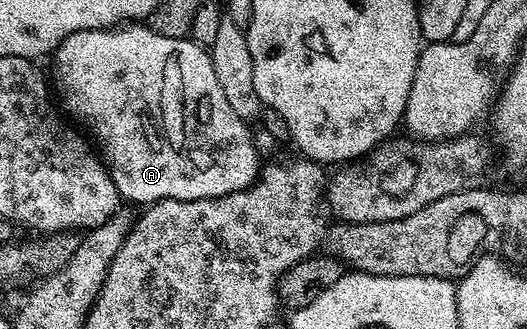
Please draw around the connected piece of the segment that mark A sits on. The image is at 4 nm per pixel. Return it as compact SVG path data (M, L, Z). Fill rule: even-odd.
M125 22L115 28L91 28L90 30L82 30L81 32L75 32L74 34L70 34L66 39L62 41L56 47L54 55L51 57L52 60L52 72L56 75L56 84L54 80L54 88L60 91L60 100L59 103L62 105L64 103L63 111L67 113L69 117L73 121L77 120L75 123L77 125L85 124L86 127L89 128L90 131L96 135L95 143L98 145L99 155L102 157L105 168L108 169L108 173L110 174L110 178L114 182L114 186L118 190L118 194L120 195L121 201L127 202L128 200L132 204L140 204L139 206L147 206L150 204L155 204L157 200L209 200L210 198L218 198L219 196L225 196L226 194L234 194L235 192L241 192L243 188L252 187L252 183L255 182L256 177L259 176L260 170L262 167L262 156L260 152L257 151L255 145L253 144L253 133L249 130L247 126L249 126L243 119L240 119L238 114L234 114L233 107L230 106L228 102L226 102L226 97L222 94L222 87L218 86L218 81L216 75L214 75L214 67L211 62L211 58L209 56L209 49L205 47L203 44L197 44L195 40L191 38L185 38L183 36L179 36L178 38L166 38L162 34L158 34L155 30L144 22Z

